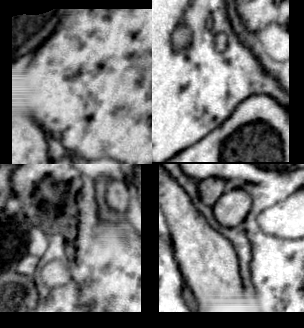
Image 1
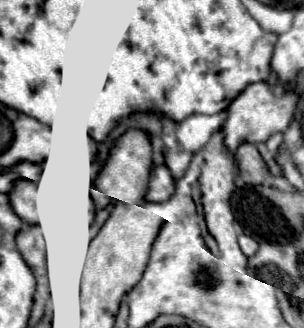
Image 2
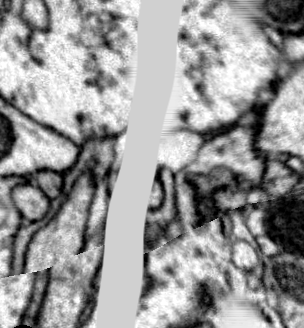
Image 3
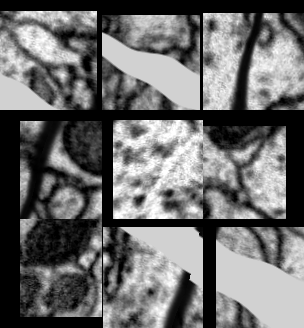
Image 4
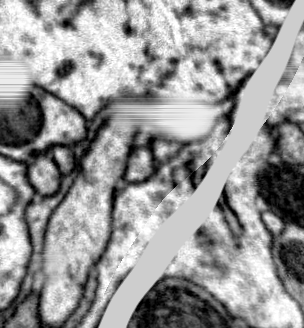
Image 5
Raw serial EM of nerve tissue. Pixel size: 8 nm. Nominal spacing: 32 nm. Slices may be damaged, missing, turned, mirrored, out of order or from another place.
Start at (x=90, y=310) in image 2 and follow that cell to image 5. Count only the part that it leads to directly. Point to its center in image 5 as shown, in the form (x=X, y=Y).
(x=79, y=229)

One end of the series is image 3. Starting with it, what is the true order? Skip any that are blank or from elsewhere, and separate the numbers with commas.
3, 1, 4, 5, 2

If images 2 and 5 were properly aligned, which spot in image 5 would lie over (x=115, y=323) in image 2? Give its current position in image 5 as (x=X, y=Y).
(x=83, y=292)

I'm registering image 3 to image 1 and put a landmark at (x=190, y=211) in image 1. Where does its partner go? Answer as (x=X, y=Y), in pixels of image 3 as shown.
(x=68, y=202)

